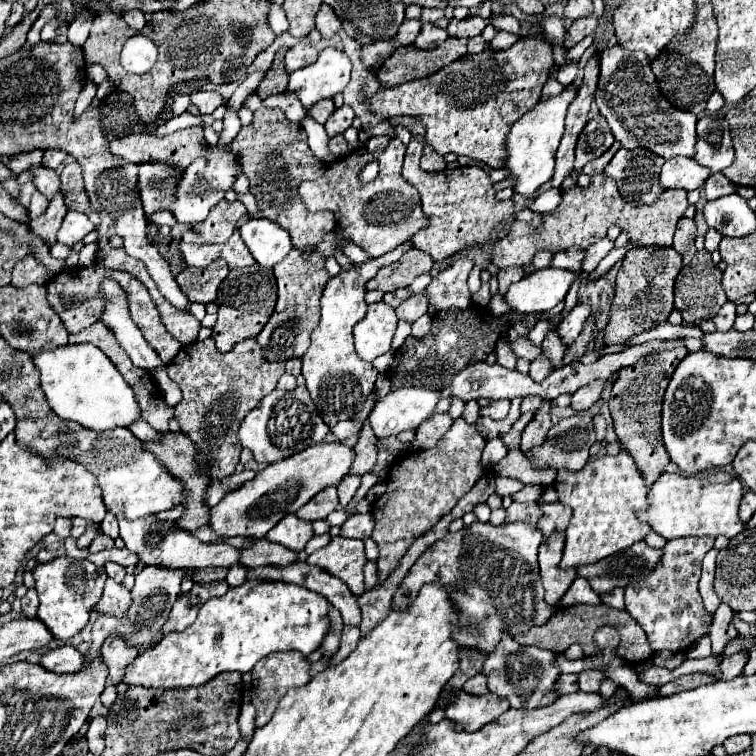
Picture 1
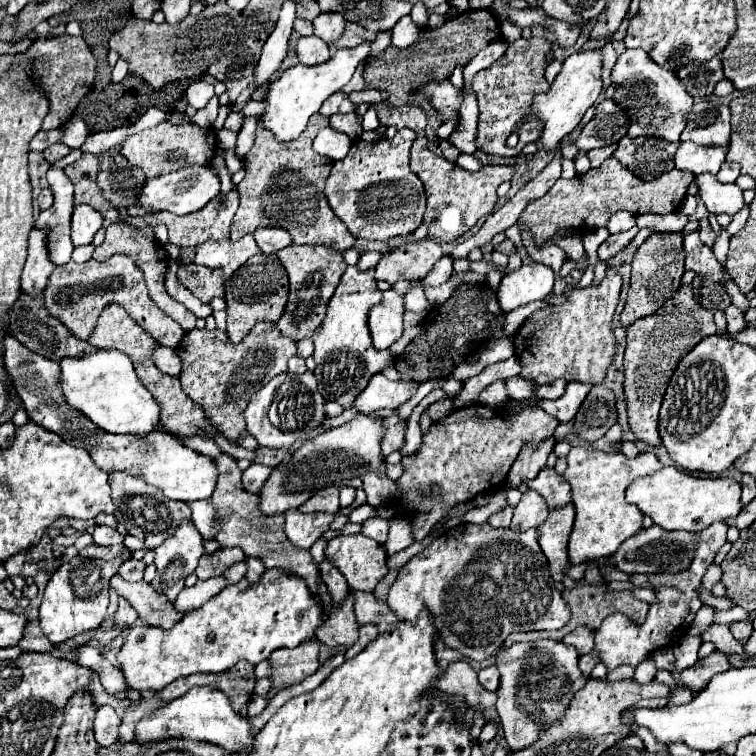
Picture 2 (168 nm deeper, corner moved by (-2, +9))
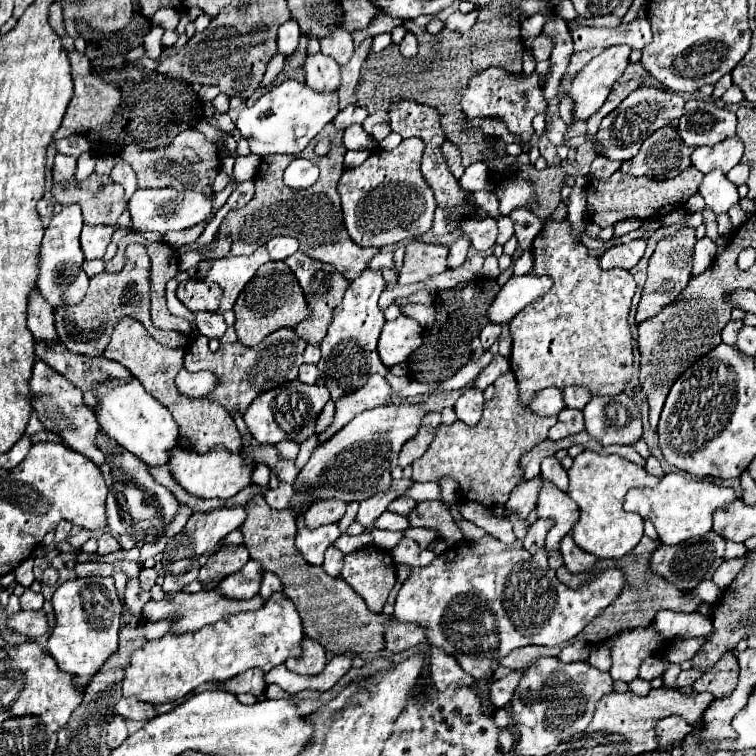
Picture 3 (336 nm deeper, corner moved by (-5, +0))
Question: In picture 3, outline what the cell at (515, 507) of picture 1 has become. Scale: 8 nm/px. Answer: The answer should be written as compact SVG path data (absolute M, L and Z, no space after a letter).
M539 520L535 522L529 530L527 530L527 536L523 540L525 544L525 550L529 550L531 554L535 554L537 550L545 548L545 538L547 538L547 532L553 528L553 520Z

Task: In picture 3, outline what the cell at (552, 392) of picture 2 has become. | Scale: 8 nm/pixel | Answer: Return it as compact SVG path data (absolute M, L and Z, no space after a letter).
M569 386L563 390L565 394L565 402L569 408L579 408L583 410L587 406L587 402L593 398L593 394L587 390L587 388L581 388L581 386Z

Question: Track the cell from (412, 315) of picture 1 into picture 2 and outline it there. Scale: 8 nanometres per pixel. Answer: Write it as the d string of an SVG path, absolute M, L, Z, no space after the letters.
M444 255L436 261L436 265L432 267L432 271L422 279L422 287L428 289L428 287L438 287L442 283L446 283L452 275L452 257L450 255Z

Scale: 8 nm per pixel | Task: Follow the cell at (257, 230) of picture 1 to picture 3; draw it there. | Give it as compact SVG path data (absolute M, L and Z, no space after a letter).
M275 236L267 242L267 250L271 260L285 260L299 250L299 242L291 236Z

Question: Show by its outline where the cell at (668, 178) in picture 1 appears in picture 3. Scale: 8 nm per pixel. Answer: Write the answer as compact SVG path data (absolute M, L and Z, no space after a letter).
M733 136L715 146L697 148L691 160L693 160L693 166L705 174L711 172L713 168L719 168L727 174L733 166L739 164L741 156L743 156L743 142L737 136Z

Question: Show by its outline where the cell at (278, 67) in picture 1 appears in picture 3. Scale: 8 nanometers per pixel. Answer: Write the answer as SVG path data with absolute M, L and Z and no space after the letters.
M301 36L297 50L285 60L285 68L283 68L281 74L273 80L273 86L275 86L275 84L281 84L281 82L285 82L285 80L289 80L289 78L303 82L303 80L305 80L305 72L303 72L305 56L307 56L307 36Z

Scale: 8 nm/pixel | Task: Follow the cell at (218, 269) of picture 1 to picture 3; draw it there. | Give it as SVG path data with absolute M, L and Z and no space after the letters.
M187 280L187 282L179 282L177 298L179 298L191 312L217 312L219 302L221 302L221 290L219 290L219 286L215 286L215 284L207 286L207 282Z

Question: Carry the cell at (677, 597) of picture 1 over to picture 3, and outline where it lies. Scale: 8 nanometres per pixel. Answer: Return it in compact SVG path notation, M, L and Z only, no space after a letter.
M653 626L627 630L609 640L611 648L611 678L631 682L639 674L639 666L645 658L653 656L659 650L667 648L667 640L663 640Z

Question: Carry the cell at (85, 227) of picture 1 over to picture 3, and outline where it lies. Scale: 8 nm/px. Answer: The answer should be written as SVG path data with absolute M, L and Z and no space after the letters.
M83 226L81 248L85 252L85 258L87 260L103 258L113 232L115 232L113 226Z

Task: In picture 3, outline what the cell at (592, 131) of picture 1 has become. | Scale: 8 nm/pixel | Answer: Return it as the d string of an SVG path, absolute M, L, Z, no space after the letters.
M637 88L613 112L609 112L603 118L599 132L595 134L595 142L599 142L599 146L603 146L603 154L607 158L627 162L627 160L635 158L635 154L639 152L639 146L643 144L643 140L649 134L653 134L655 130L681 118L683 104L685 104L685 100L677 92L657 90L657 88Z

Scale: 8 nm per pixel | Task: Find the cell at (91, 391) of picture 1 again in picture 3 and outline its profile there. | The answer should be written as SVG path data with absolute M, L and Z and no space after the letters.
M131 380L127 384L105 382L103 386L95 386L93 392L99 394L97 420L109 438L127 448L147 466L165 466L169 462L169 450L179 444L179 430L159 400L147 394L137 380Z

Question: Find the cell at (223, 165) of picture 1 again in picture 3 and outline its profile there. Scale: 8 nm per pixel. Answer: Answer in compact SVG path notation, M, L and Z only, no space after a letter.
M137 188L127 202L127 212L131 214L131 228L139 232L159 232L165 234L169 230L185 230L199 222L203 222L211 212L211 200L199 192L179 192L179 190L143 190Z

